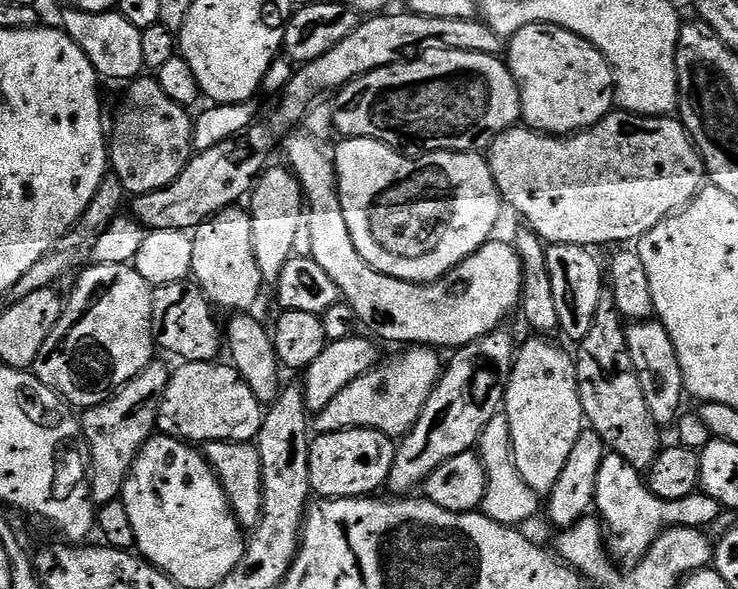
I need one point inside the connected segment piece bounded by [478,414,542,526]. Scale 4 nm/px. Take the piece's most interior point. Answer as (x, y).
(507, 500)

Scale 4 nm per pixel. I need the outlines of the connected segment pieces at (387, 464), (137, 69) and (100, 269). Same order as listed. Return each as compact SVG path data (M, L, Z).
M347 428L341 432L325 432L312 441L310 450L310 482L317 497L325 500L368 498L387 485L394 466L397 445L393 437L369 428Z
M77 8L65 11L62 31L78 45L90 58L97 77L108 80L124 80L131 82L145 71L142 58L142 31L130 26L126 18L120 16L119 11L111 12L79 12Z
M132 264L88 266L81 274L72 297L67 297L58 326L54 326L50 338L46 338L42 350L38 350L34 375L69 405L80 410L93 408L115 396L124 385L139 376L147 364L153 363L152 290L153 285L148 284Z

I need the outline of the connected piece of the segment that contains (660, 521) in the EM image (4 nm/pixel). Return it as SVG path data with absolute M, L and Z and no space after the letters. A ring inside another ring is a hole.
M615 454L605 455L602 466L598 470L598 482L596 483L596 503L595 511L602 525L602 535L606 545L606 551L613 561L621 560L624 566L635 565L636 561L641 560L650 550L650 546L656 541L656 537L665 528L699 528L707 529L707 524L712 524L722 515L722 509L714 498L703 494L693 494L686 498L677 500L659 500L648 488L645 477L641 469L630 466L626 458Z

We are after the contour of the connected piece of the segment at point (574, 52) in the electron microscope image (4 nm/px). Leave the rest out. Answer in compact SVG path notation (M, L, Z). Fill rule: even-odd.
M553 24L522 26L506 44L506 63L520 91L520 115L533 132L567 136L593 128L613 111L616 86L606 58L586 38Z

